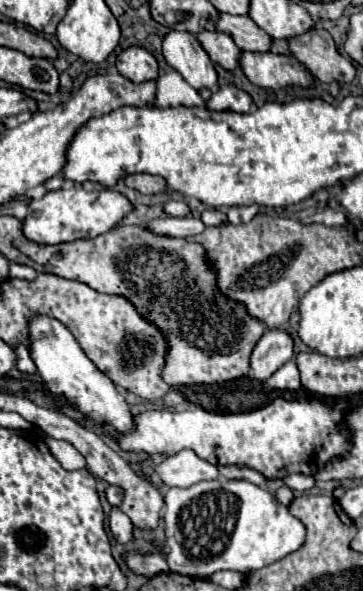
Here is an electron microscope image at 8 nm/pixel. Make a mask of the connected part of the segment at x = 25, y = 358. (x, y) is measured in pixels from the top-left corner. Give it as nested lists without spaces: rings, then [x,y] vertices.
[[[18,346],[16,356],[18,356],[18,360],[16,360],[18,372],[20,372],[22,376],[30,376],[30,378],[32,378],[32,376],[36,374],[36,366],[34,366],[34,362],[32,362],[30,352],[26,350],[26,346]]]

